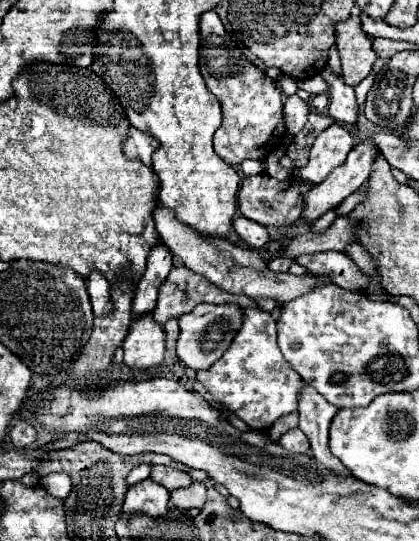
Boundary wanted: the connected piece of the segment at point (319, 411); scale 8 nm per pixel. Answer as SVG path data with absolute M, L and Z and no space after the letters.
M304 383L298 399L298 415L300 415L298 427L310 439L312 455L326 467L332 467L334 471L344 471L344 475L352 475L340 463L340 459L336 459L328 449L328 429L336 411L338 409L334 405L330 405L318 391L312 391L312 387Z

